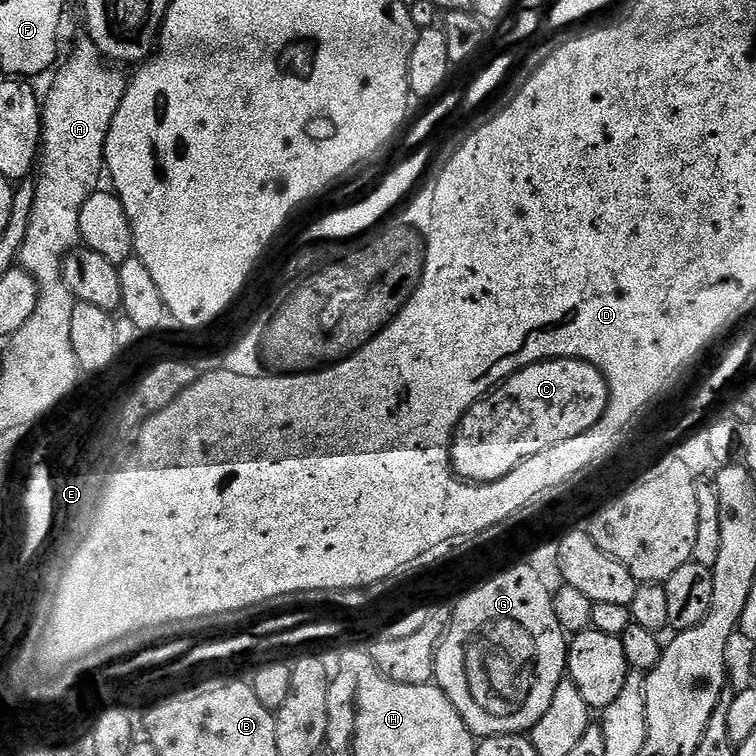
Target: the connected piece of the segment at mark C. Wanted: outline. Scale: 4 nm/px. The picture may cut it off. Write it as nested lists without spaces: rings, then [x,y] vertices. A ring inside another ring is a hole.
[[[540,360],[510,374],[466,410],[452,436],[452,469],[461,480],[473,484],[501,480],[510,474],[510,470],[534,458],[534,454],[557,448],[562,442],[570,442],[570,438],[585,436],[607,409],[608,383],[594,365],[584,360]]]

